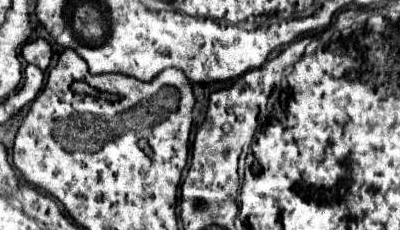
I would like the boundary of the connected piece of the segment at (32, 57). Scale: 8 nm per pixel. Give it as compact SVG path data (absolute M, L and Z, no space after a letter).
M44 39L28 41L28 43L22 47L22 57L24 57L30 65L36 65L38 69L46 71L48 65L50 65L50 59L52 59L52 47L50 47L50 43L44 41Z

